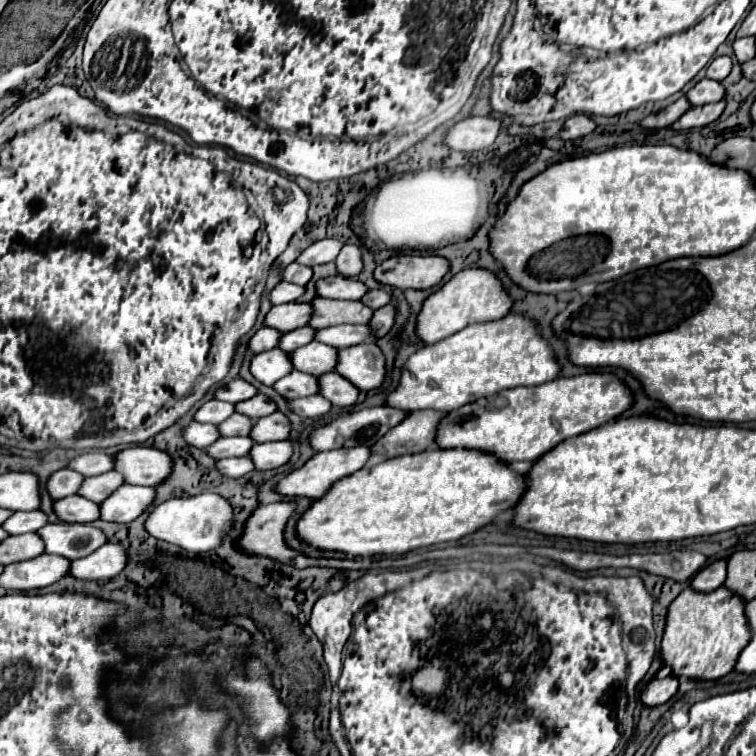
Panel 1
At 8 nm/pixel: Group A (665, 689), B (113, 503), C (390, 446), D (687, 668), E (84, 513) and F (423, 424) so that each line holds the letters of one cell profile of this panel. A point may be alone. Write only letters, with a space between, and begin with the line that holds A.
A
B
C F
D
E

